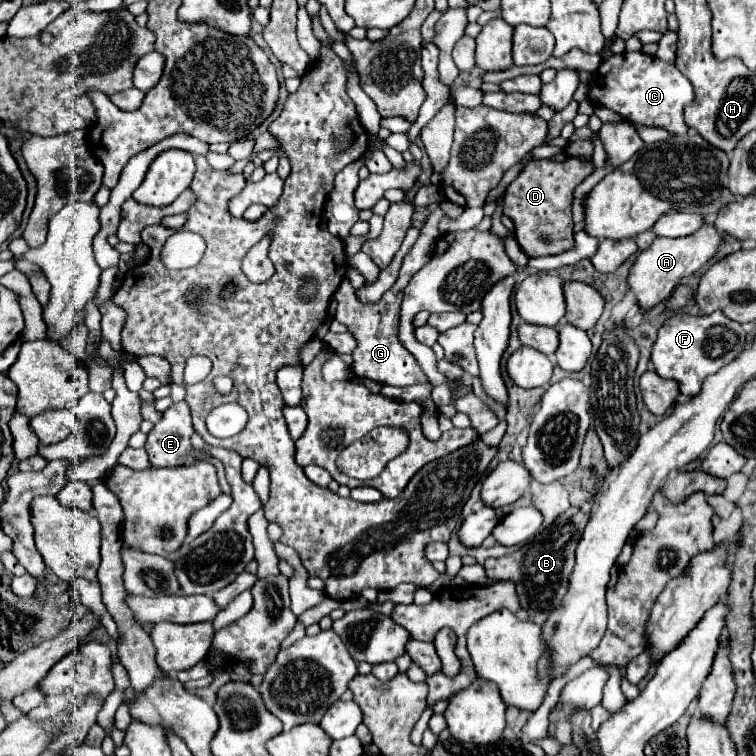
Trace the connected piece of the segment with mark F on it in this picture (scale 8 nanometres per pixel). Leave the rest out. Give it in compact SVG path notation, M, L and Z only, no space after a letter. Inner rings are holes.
M715 311L711 315L697 315L697 317L677 313L669 317L659 329L657 341L653 345L651 361L659 377L675 379L683 395L695 397L701 391L703 379L719 371L729 361L733 361L743 351L743 345L745 345L743 327L735 321L729 321L721 311Z

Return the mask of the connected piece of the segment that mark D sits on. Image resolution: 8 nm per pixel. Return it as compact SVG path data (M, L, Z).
M567 157L563 163L549 163L545 159L537 163L527 163L527 167L515 179L515 187L507 187L507 193L503 197L503 213L515 223L515 239L527 253L527 257L557 255L573 247L573 189L593 171L595 165L589 159Z

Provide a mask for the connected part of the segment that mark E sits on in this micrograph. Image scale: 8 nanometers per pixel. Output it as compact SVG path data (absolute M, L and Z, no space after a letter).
M185 401L173 403L163 419L153 427L147 437L145 449L153 467L177 467L197 463L191 435L195 433L189 407Z

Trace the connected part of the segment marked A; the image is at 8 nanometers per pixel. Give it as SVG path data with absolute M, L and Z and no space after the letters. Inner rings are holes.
M705 221L701 225L701 229L697 229L695 233L691 233L687 237L677 237L677 239L657 237L649 245L649 249L639 253L639 257L635 259L635 265L631 267L629 281L627 281L629 289L635 291L635 295L637 295L637 301L641 305L641 309L647 311L653 305L657 305L659 301L665 301L673 293L673 289L679 285L679 281L683 277L693 275L707 261L711 261L715 257L721 243L723 243L723 233L719 233L715 229L715 225L709 223L709 221Z

